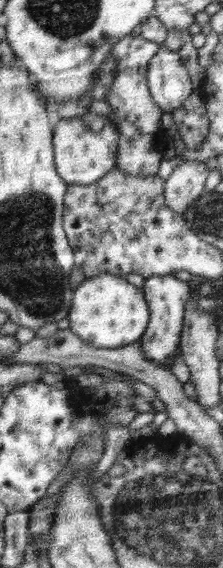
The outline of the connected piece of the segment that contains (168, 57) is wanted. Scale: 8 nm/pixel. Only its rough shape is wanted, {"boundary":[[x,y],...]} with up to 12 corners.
{"boundary":[[160,45],[147,85],[155,105],[172,112],[192,94],[179,52]]}

